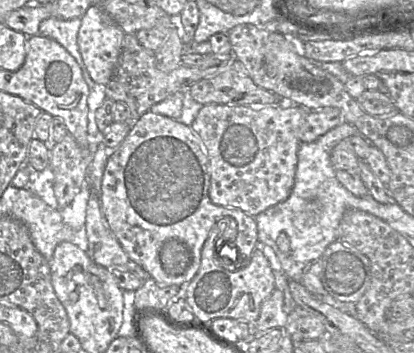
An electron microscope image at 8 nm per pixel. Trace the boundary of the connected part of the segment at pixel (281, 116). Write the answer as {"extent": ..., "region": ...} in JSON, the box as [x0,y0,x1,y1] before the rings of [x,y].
{"extent":[190,100,308,217],"region":[[[283,100],[278,105],[264,108],[227,104],[204,105],[190,126],[201,138],[206,149],[211,201],[219,206],[238,208],[256,217],[288,199],[295,184],[298,150],[301,145],[299,129],[308,113],[307,109]]]}

